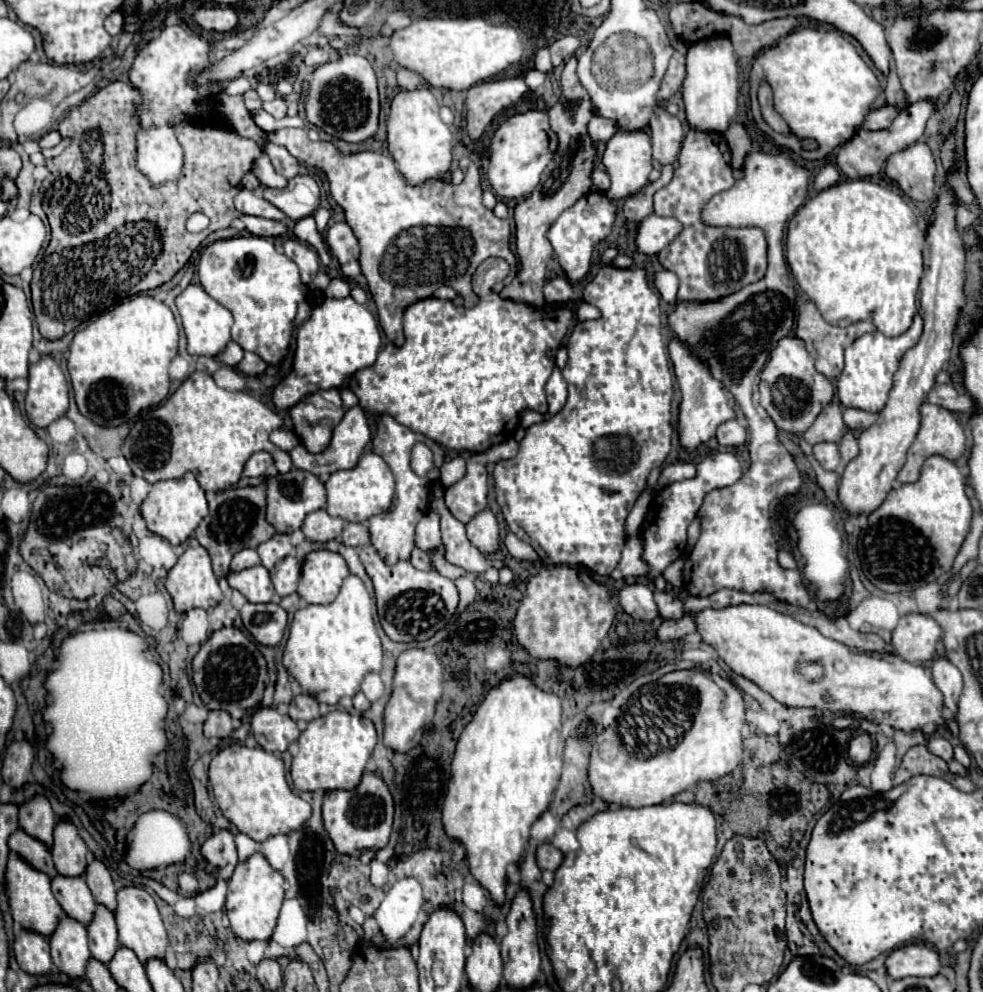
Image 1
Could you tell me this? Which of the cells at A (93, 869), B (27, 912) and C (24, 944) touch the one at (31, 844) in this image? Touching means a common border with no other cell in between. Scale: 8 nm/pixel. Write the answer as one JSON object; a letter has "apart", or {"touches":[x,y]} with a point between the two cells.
{"A":"apart","B":{"touches":[30,863]},"C":"apart"}

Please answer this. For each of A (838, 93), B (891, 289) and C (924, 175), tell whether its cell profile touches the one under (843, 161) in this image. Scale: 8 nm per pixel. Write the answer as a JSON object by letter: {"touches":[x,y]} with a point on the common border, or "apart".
{"A":{"touches":[847,140]},"B":{"touches":[859,178]},"C":{"touches":[898,151]}}

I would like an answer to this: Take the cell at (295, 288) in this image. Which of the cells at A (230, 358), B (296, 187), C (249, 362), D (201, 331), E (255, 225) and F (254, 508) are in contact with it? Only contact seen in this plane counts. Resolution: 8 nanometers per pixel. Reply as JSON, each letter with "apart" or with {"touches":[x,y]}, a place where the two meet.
{"A":{"touches":[238,344]},"B":"apart","C":{"touches":[260,356]},"D":{"touches":[220,304]},"E":{"touches":[262,236]},"F":"apart"}

